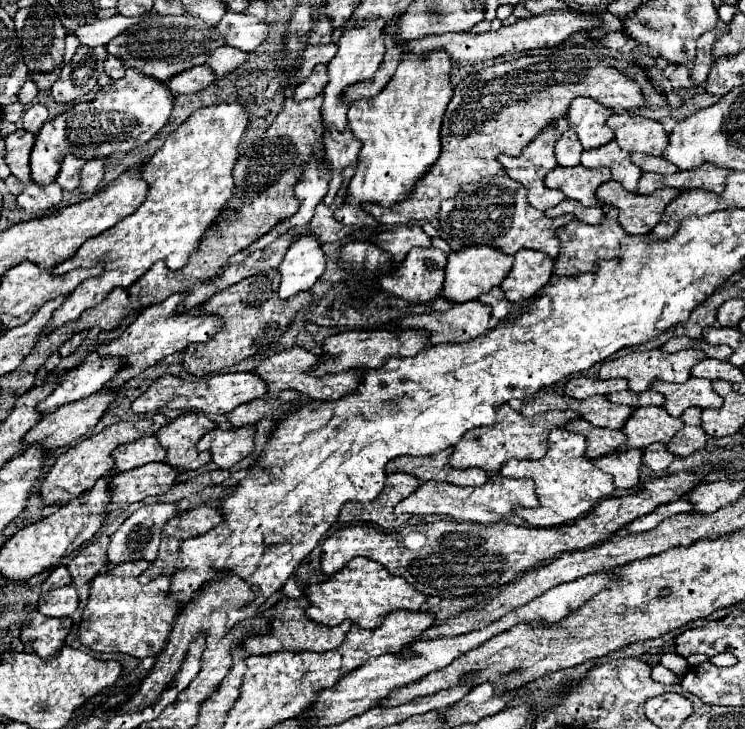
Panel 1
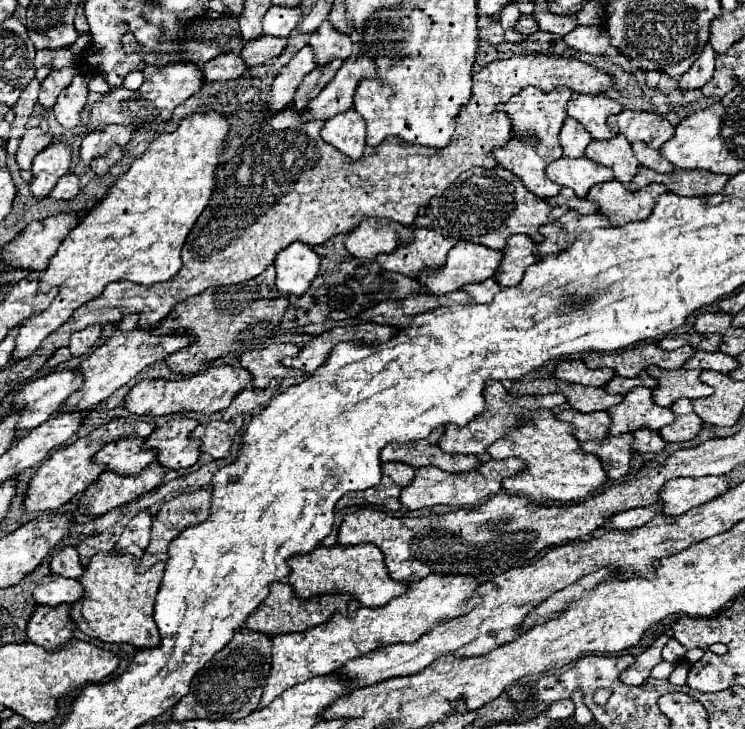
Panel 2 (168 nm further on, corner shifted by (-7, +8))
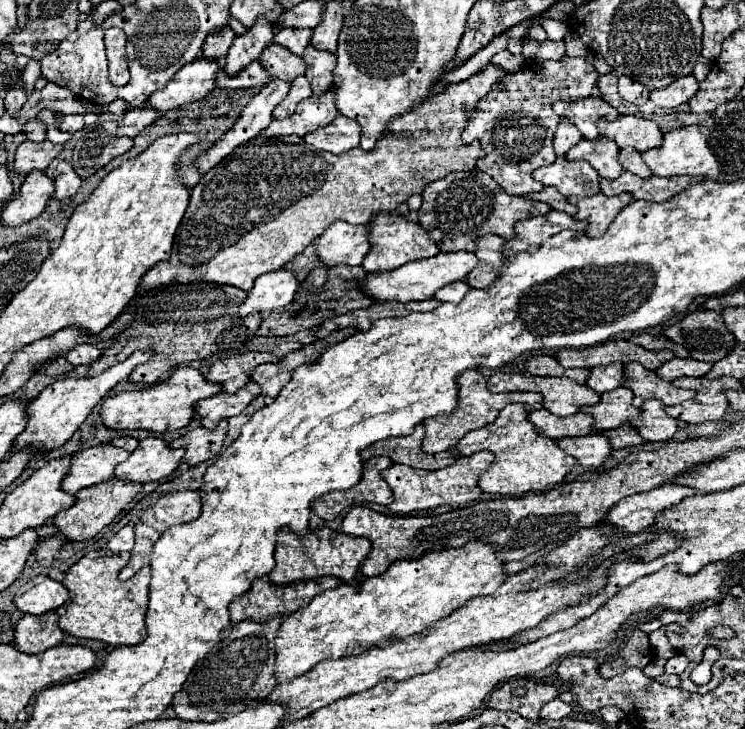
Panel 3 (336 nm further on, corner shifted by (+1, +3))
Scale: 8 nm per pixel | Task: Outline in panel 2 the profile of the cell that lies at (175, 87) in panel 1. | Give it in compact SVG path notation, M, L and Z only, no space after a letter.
M235 52L229 54L221 54L217 58L213 58L213 62L207 62L203 66L205 72L205 80L213 82L213 80L233 80L233 78L241 78L241 74L245 74L245 70L249 70L245 66L245 62L241 62L241 56Z

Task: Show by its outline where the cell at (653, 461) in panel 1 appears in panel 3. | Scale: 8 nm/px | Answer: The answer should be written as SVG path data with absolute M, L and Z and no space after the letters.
M633 425L617 427L615 431L605 431L603 435L609 437L613 449L627 449L627 447L639 447L639 445L643 445L643 437L639 435L639 431Z

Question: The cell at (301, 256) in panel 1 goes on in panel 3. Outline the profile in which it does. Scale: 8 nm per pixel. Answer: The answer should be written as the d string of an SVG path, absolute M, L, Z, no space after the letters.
M277 269L277 271L263 273L257 277L253 289L247 293L247 299L243 301L239 315L247 317L253 311L265 313L277 307L285 307L287 303L293 301L297 287L299 287L299 281L295 273L289 269Z

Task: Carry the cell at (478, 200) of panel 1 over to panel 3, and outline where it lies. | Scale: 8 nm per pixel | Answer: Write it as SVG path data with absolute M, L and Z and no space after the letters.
M475 169L449 173L443 179L429 183L423 191L423 205L419 209L419 225L429 233L437 247L449 251L477 251L477 241L487 235L501 235L505 239L515 237L515 223L531 217L539 217L551 211L545 203L535 203L525 197L507 195L491 175Z

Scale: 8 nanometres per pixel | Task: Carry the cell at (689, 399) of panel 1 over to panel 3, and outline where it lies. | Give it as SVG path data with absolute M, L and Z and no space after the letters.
M637 361L625 365L625 377L629 379L629 385L625 383L625 387L629 387L635 395L635 399L633 399L635 407L641 407L641 403L645 403L649 399L659 399L665 405L677 405L677 403L683 403L697 395L697 391L679 389L671 381L663 381L661 377L657 377L657 373L645 369Z

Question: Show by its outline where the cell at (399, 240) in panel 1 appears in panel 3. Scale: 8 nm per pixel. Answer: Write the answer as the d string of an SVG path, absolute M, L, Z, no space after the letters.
M345 221L333 223L317 241L319 259L327 265L361 265L371 249L367 225L351 225Z

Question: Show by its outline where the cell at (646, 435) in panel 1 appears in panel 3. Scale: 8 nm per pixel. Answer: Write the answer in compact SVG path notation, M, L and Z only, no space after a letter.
M621 387L609 395L601 395L601 403L585 409L595 419L595 431L603 433L607 429L617 429L631 423L631 419L641 415L641 409L633 407L633 391Z

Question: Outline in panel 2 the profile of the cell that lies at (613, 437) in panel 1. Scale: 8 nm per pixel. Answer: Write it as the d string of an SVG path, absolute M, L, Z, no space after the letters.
M561 408L555 418L561 422L569 422L573 426L573 436L579 442L585 440L601 440L605 434L609 434L611 426L611 416L607 412L593 412L593 414L581 414L573 408Z

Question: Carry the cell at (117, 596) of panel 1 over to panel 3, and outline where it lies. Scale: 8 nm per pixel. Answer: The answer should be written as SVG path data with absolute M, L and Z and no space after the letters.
M85 555L65 575L63 585L71 593L71 601L57 609L59 627L75 637L97 639L109 645L139 645L147 637L145 613L151 569L143 567L129 581L119 581L119 555Z

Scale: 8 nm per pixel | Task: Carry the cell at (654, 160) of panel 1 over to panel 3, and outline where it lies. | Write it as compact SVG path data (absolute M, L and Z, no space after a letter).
M625 147L621 149L621 165L623 169L639 175L639 177L651 177L651 169L647 167L647 163L643 161L639 151L633 151L633 147Z

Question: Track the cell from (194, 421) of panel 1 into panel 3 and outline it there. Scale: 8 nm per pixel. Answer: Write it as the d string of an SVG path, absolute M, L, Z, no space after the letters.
M147 437L141 439L129 459L115 469L115 477L139 483L159 481L179 467L181 457L181 449L171 449L159 437Z

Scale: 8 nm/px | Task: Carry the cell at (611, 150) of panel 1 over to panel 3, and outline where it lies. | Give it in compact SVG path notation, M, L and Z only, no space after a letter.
M601 137L595 141L581 139L575 147L569 149L565 159L587 161L605 179L617 179L623 173L623 167L619 163L619 149L607 137Z

